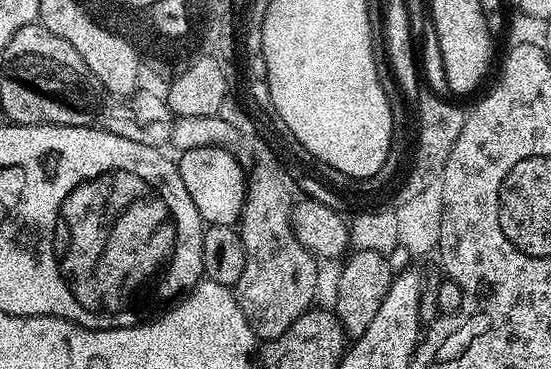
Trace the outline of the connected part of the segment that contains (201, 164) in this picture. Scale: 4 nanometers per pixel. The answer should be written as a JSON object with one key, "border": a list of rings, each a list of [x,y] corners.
{"border":[[[227,146],[218,148],[194,148],[178,157],[177,167],[181,174],[181,182],[185,182],[185,190],[189,190],[189,198],[193,198],[193,206],[201,214],[208,225],[238,225],[239,216],[243,213],[243,203],[247,200],[248,173],[243,173],[243,164],[231,153]]]}

